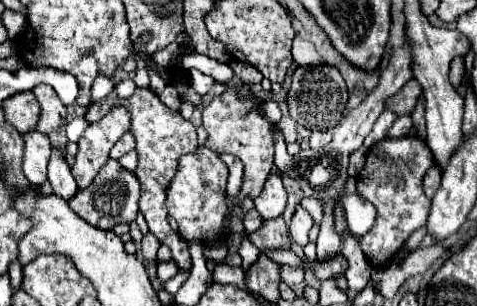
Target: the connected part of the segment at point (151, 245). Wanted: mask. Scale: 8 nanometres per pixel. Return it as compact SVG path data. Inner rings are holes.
M152 233L144 235L144 239L142 239L142 255L144 255L146 261L150 261L150 263L156 261L156 251L158 251L158 247L160 247L160 241L158 241Z

